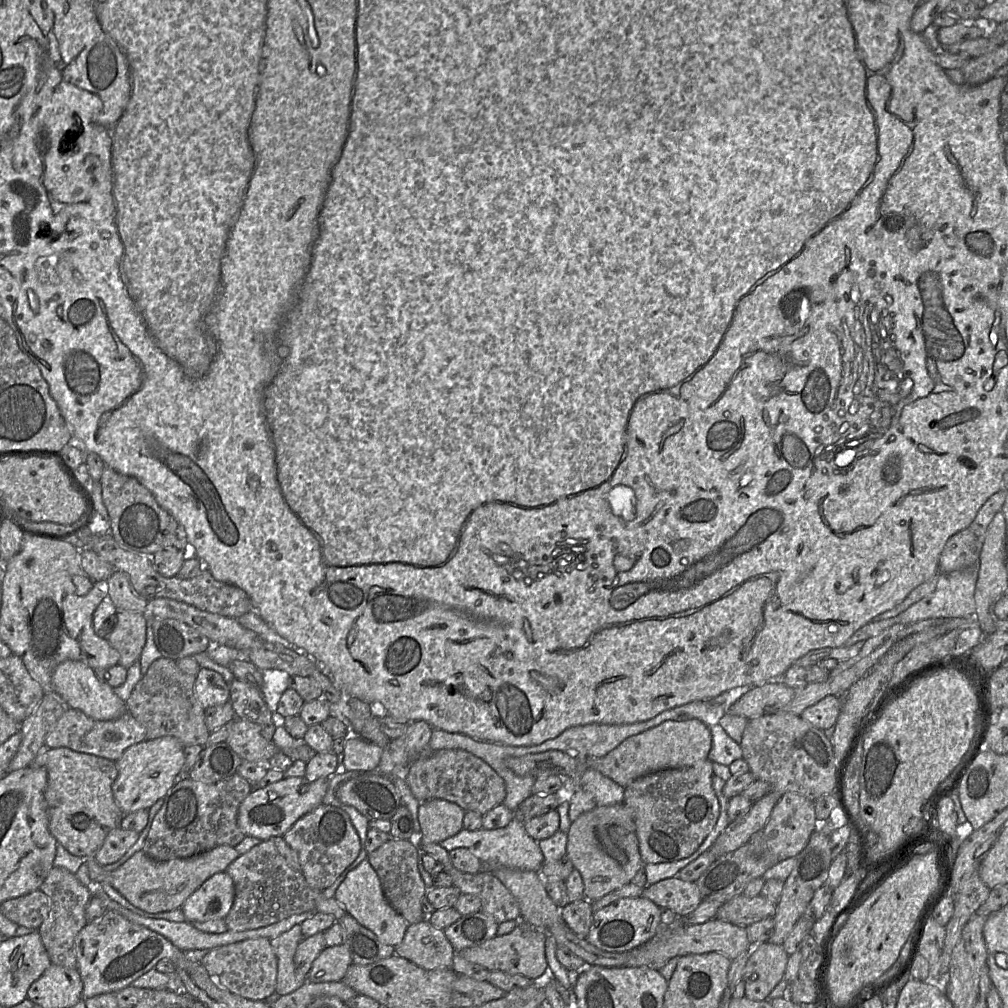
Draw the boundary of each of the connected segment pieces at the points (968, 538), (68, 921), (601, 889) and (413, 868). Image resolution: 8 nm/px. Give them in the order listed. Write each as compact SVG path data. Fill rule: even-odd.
M969 528L950 537L939 558L939 574L948 574L977 564L979 571L982 545Z
M53 866L39 888L50 900L46 919L37 929L52 964L77 969L74 939L88 923L85 910L91 898L90 890L81 884L76 875L63 867Z
M623 803L596 806L582 813L567 832L566 856L579 871L584 886L584 899L590 902L631 882L643 868L632 811Z
M391 838L375 851L368 853L366 859L376 871L384 896L396 912L409 925L423 921L422 900L427 889L418 870L418 848L410 840Z

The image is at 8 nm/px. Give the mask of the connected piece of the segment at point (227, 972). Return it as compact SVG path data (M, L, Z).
M268 938L245 939L213 948L201 964L218 985L246 999L264 1001L275 992L278 962Z

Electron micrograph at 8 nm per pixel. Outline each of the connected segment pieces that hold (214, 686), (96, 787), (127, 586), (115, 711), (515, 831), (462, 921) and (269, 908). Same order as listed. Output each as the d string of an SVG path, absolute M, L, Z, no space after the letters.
M201 668L194 683L195 694L204 709L230 700L229 684L216 671Z
M58 747L43 749L35 758L32 765L41 766L47 772L47 785L44 792L44 799L47 805L50 833L71 854L84 859L94 857L108 833L120 826L120 821L124 815L118 807L112 793L112 784L117 777L115 761L77 752L66 747Z
M117 570L111 575L107 580L107 593L118 611L148 614L148 601L135 594L125 572Z
M67 660L60 663L53 671L51 683L53 691L66 707L78 709L94 720L115 720L128 712L126 702L114 693L112 687L100 680L91 667L81 661Z
M512 820L507 826L498 829L481 828L475 831L460 830L456 835L439 843L446 851L456 848L467 848L483 864L482 871L492 871L497 867L506 867L523 871L540 872L543 865L543 854L538 841L530 837L525 831L524 824Z
M481 911L462 915L443 930L455 952L481 945L496 936L498 925L493 917Z
M273 838L240 854L225 871L235 887L233 905L224 918L228 931L258 929L306 912L330 914L336 921L347 914L334 897L326 898L321 890L311 888L303 874L288 865L277 850Z

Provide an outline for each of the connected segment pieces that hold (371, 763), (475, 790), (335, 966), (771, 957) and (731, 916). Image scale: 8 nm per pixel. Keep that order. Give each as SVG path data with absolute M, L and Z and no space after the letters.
M351 734L343 751L343 768L347 771L377 772L382 753L380 746Z
M442 749L429 757L420 757L409 768L405 782L419 802L431 799L444 799L459 805L464 811L474 811L482 816L492 808L502 804L505 796L504 780L485 761L461 749Z
M345 944L325 947L313 961L307 981L311 983L342 981L351 964L351 955Z
M768 941L753 945L742 977L745 996L754 1001L767 1000L784 977L788 956L782 945Z
M741 894L722 904L715 918L740 927L748 927L765 918L774 918L776 911L777 904L761 895L748 898Z

